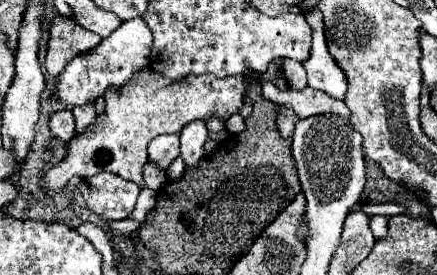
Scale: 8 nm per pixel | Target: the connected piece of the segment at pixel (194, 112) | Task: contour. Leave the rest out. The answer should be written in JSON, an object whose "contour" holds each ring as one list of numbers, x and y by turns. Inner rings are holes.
{"contour":[[143,69,139,73,139,77,133,77,131,83,127,83,127,91,123,91,123,95,107,95,105,115,97,117,97,121,91,127,87,127,87,131,83,135,77,135,69,141,67,157,59,165,53,165,43,175,41,187,45,193,55,195,67,185,67,181,73,175,87,179,99,171,111,171,115,175,121,175,123,179,143,185,141,173,143,173,143,165,147,163,147,145,153,137,157,137,161,133,179,133,193,119,205,121,211,115,227,121,233,113,239,113,239,109,243,105,243,97,245,97,243,77,237,77,237,75,227,77,227,79,215,79,213,75,199,75,195,79,183,79,183,83,171,83,169,79,163,79,161,75,155,75,151,69]]}

